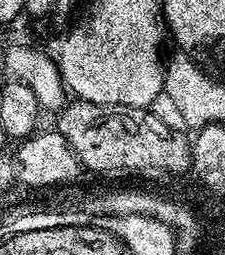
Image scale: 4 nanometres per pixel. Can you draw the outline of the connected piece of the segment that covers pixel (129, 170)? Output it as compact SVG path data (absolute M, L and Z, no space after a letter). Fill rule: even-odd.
M72 98L65 103L55 117L55 131L66 138L72 153L81 165L100 176L109 176L112 182L124 182L131 176L152 176L155 172L188 172L192 167L192 145L184 132L171 129L160 121L148 108L131 108L121 104L99 104L89 100Z

